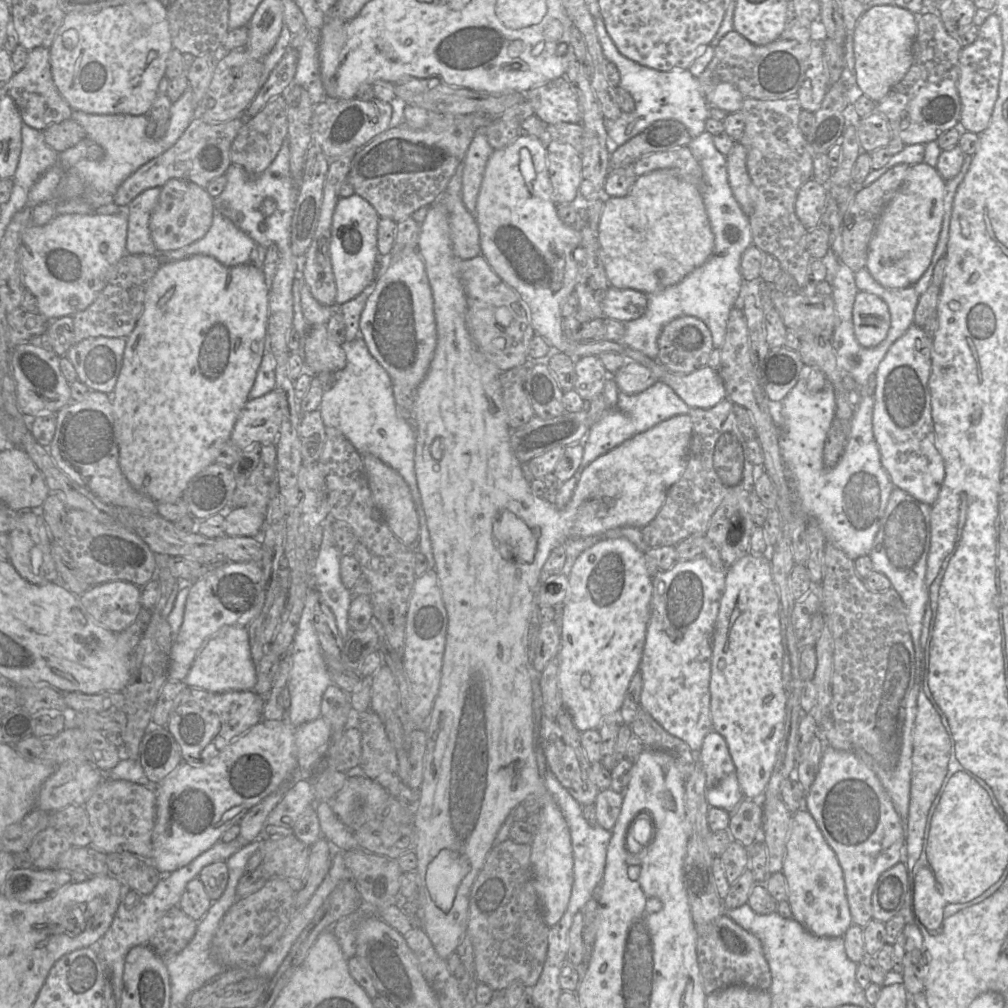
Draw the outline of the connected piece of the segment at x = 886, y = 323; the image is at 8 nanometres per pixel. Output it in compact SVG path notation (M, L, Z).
M858 291L852 310L854 334L864 348L873 348L887 336L890 328L890 313L880 297Z

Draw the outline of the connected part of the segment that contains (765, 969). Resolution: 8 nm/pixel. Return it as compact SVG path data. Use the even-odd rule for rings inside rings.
M726 913L707 924L697 924L696 953L706 995L731 985L745 985L751 988L768 990L771 986L771 973L765 959L760 940Z

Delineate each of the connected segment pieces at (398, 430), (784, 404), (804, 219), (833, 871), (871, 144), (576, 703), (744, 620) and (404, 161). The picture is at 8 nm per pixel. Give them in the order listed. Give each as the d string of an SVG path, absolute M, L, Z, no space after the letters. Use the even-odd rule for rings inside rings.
M358 337L350 343L344 343L342 346L346 352L346 366L339 373L335 374L333 386L324 391L318 409L321 413L324 425L339 430L361 455L372 454L401 475L410 489L419 518L419 538L416 544L416 550L426 557L429 569L435 569L436 563L433 555L430 534L415 475L414 456L416 431L414 425L412 425L412 422L405 421L398 412L393 394L392 379L387 371L370 354L364 340L361 337Z
M803 365L797 383L787 396L781 403L772 403L771 415L779 427L780 453L801 511L809 520L818 523L827 543L834 544L855 561L869 555L894 488L881 464L873 433L875 399L874 396L860 398L851 419L844 452L835 467L827 468L823 462L823 450L835 417L835 394L829 381L818 393L807 389L811 369Z
M813 178L800 187L796 197L795 212L807 230L819 226L828 196L827 185L822 185Z
M804 807L792 813L782 873L787 881L787 901L792 917L817 936L843 937L853 924L843 871L836 854L825 841L811 814ZM808 893L814 897L812 904L805 901Z
M877 111L857 120L857 130L863 152L871 153L887 147L892 139L892 132L885 117Z
M625 537L609 538L598 541L588 549L584 550L571 564L569 568L569 589L565 602L559 607L559 617L557 622L560 626L560 647L558 652L559 671L558 681L561 690L562 702L565 709L570 714L575 727L584 732L591 729L599 729L600 725L608 718L617 718L617 715L624 702L624 697L629 683L642 658L645 644L646 629L650 618L650 602L652 597L652 577L648 573L645 554L639 550L630 540Z
M746 553L725 572L725 589L720 600L713 637L710 712L713 730L727 743L744 798L759 800L774 769L783 738L787 696L782 682L783 646L780 625L780 600L769 559Z
M405 124L389 127L354 154L348 174L354 193L368 201L380 217L389 218L396 223L403 221L419 208L430 206L440 198L457 166L464 160L476 133L473 130L435 133L430 130L413 130Z

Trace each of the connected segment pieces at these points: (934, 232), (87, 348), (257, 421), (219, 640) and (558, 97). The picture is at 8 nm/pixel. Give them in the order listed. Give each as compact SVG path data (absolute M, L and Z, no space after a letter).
M925 162L911 165L899 189L880 215L868 245L865 268L886 288L915 284L930 265L943 219L945 180Z
M90 337L74 344L65 356L76 369L78 380L91 390L114 391L123 361L126 338Z
M272 390L245 403L234 424L230 441L241 450L254 444L275 443L281 422L278 393Z
M228 625L213 634L197 654L183 682L188 687L199 688L211 693L253 691L257 683L257 676L251 657L247 628Z
M566 77L531 88L525 93L525 100L532 106L534 115L546 125L582 121L576 91Z

